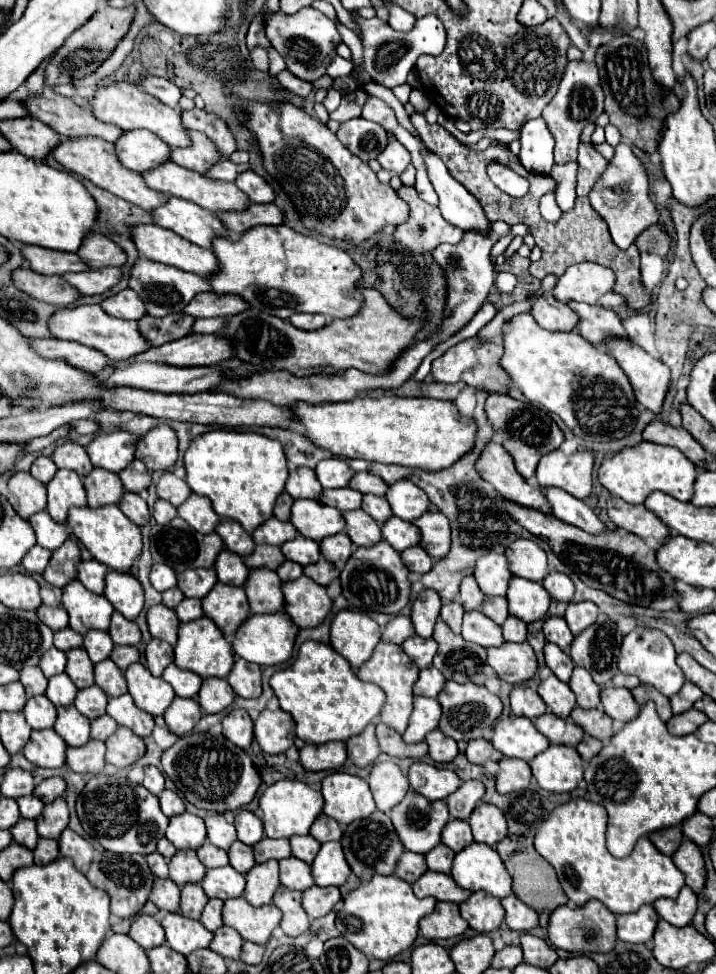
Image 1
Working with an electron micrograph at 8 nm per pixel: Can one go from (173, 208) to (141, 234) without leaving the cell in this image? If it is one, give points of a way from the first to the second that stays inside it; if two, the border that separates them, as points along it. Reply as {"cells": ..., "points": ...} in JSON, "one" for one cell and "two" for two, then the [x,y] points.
{"cells":"two","points":[[153,223],[160,225],[160,227],[171,229],[180,237],[204,249],[211,249]]}

